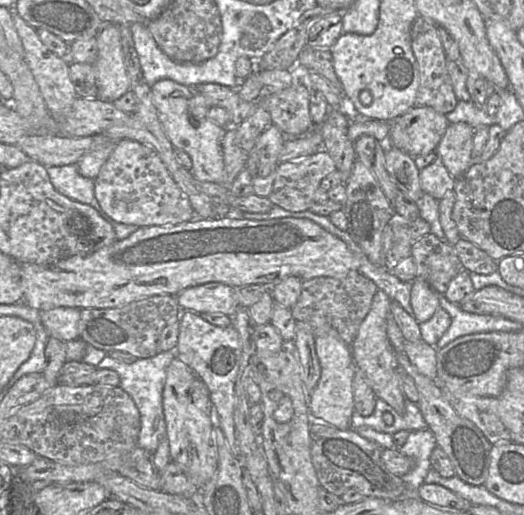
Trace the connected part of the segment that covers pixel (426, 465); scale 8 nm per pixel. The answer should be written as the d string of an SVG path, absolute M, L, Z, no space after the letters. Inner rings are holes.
M429 429L410 431L406 443L398 450L413 459L414 466L410 472L401 477L408 493L416 493L425 483L425 477L431 469L430 456L437 447L436 438Z

